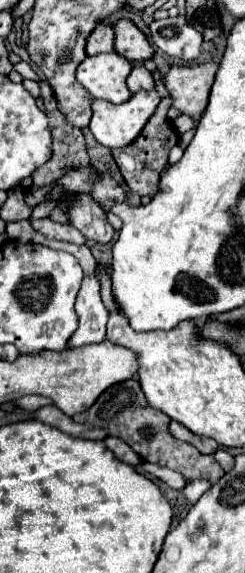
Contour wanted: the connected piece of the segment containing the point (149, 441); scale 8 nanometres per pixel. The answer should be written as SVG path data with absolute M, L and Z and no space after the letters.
M128 379L122 383L116 383L112 387L108 387L98 399L96 403L74 415L72 419L76 419L78 423L88 423L92 427L100 427L104 429L108 435L120 437L122 441L126 441L144 461L168 467L172 471L178 471L184 475L186 481L194 481L194 479L208 479L212 485L224 475L224 469L220 467L220 463L214 459L214 455L204 455L200 453L196 447L192 447L190 443L178 441L176 437L172 437L168 425L170 425L170 417L154 407L148 405L144 391L140 387L140 383L136 379Z

